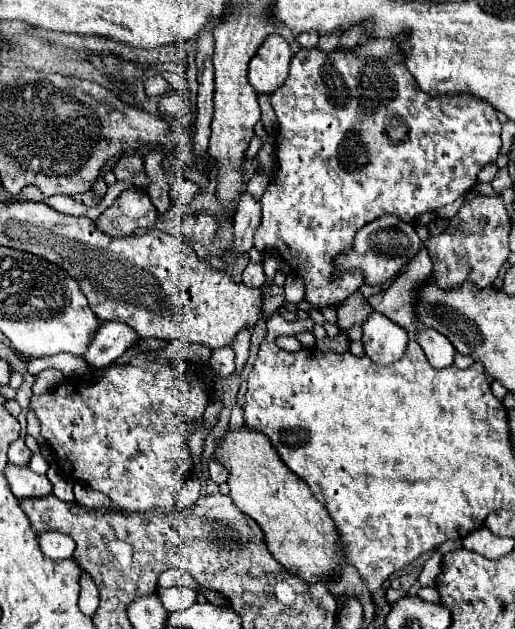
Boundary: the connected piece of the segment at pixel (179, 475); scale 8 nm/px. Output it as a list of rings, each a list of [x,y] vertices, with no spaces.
[[[138,352],[128,364],[110,364],[102,370],[102,376],[94,382],[88,380],[64,380],[52,392],[32,396],[30,406],[40,420],[40,434],[56,452],[58,468],[64,476],[84,482],[90,488],[106,494],[118,510],[144,512],[162,510],[170,512],[182,488],[182,482],[194,474],[192,452],[188,446],[188,434],[182,430],[184,422],[200,422],[206,406],[210,404],[208,386],[198,376],[198,370],[188,368],[184,374],[178,370],[178,360],[154,360],[140,364],[140,358],[148,358]]]

